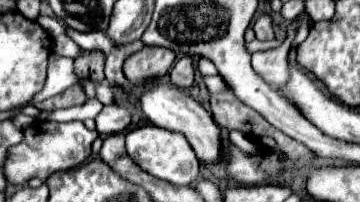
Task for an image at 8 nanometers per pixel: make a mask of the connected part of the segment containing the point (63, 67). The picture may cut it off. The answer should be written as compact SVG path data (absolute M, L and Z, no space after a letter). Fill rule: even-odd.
M58 54L50 56L50 66L48 66L48 78L46 78L46 86L42 92L36 94L36 98L32 102L42 102L46 98L52 98L60 92L64 92L68 86L76 84L78 78L72 70L72 60L70 58L62 58Z

